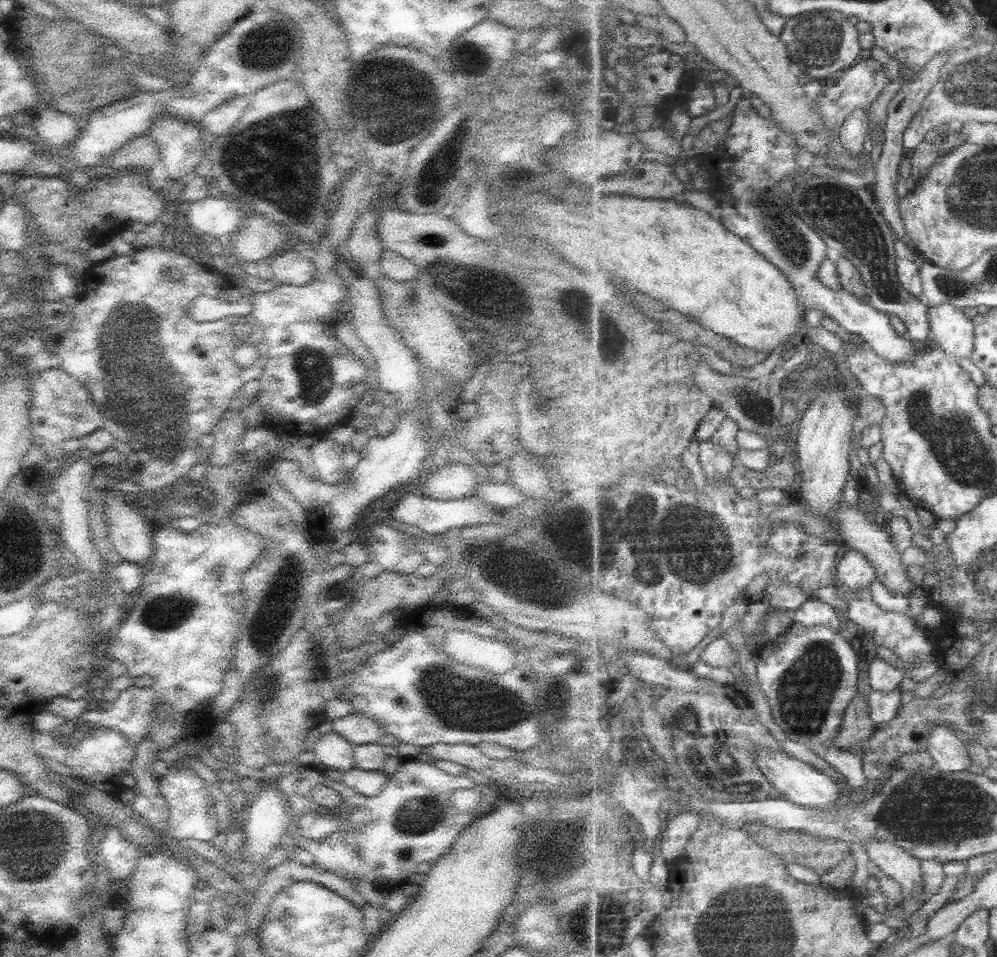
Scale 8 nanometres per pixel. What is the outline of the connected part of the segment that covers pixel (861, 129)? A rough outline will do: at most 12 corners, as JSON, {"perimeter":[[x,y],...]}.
{"perimeter":[[856,110],[841,129],[844,148],[864,157],[871,128],[870,115]]}

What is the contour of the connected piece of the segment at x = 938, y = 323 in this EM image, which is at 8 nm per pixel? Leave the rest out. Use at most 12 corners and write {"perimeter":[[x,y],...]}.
{"perimeter":[[952,303],[931,307],[933,345],[962,361],[975,354],[976,325]]}

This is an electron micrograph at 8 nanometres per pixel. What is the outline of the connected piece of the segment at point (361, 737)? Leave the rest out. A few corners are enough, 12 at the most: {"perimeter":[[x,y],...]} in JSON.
{"perimeter":[[350,714],[332,722],[333,731],[355,746],[386,735],[376,718]]}

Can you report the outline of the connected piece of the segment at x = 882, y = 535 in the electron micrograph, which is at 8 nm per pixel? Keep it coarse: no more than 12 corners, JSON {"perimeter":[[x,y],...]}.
{"perimeter":[[858,506],[833,517],[843,544],[866,554],[890,591],[908,595],[903,553]]}

